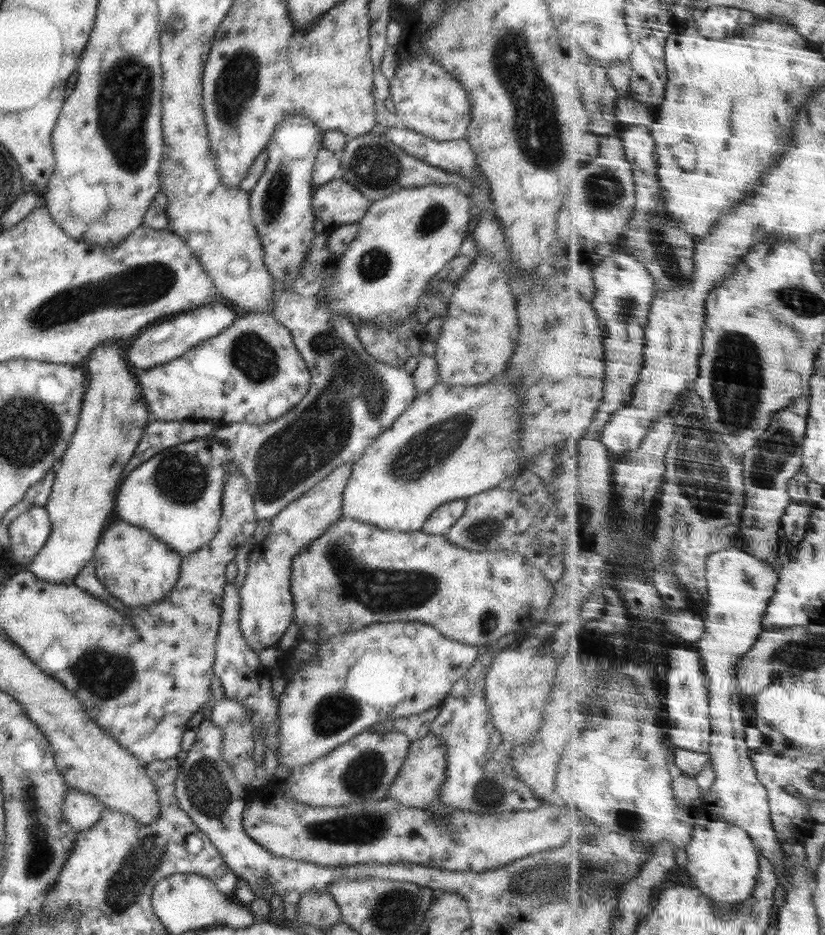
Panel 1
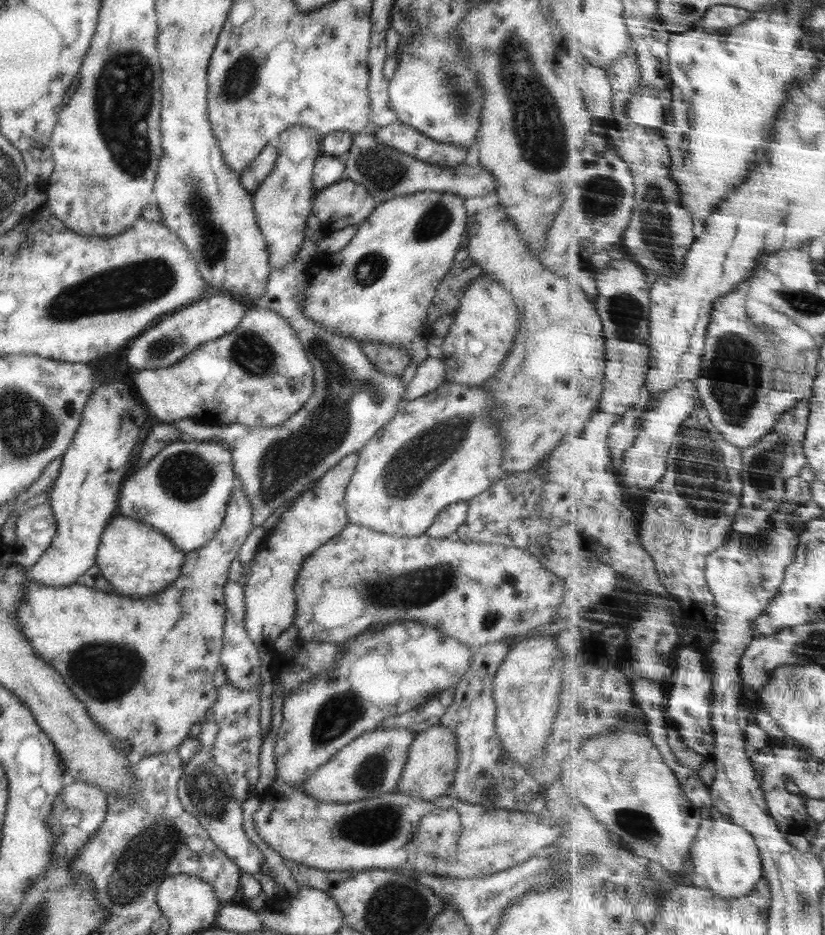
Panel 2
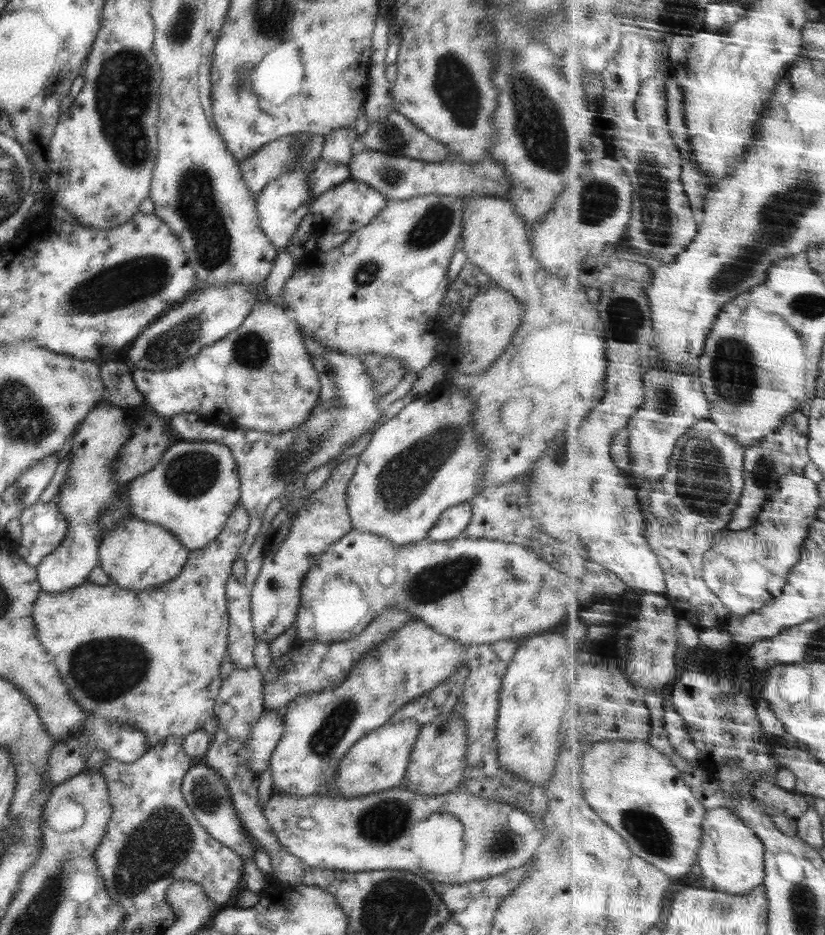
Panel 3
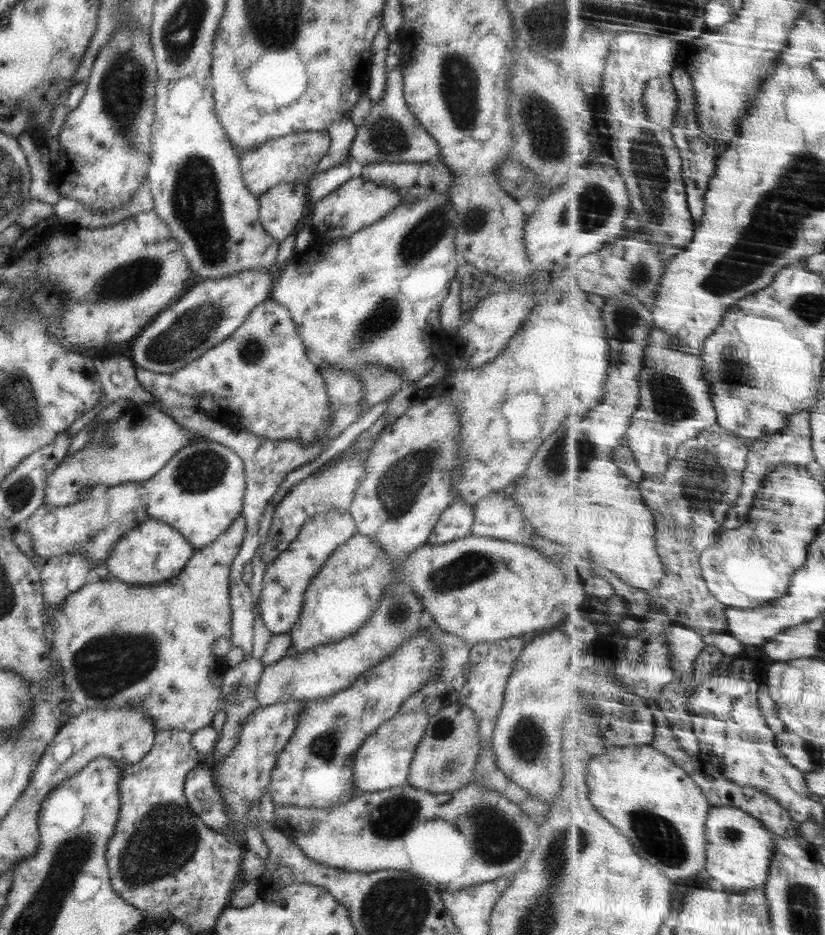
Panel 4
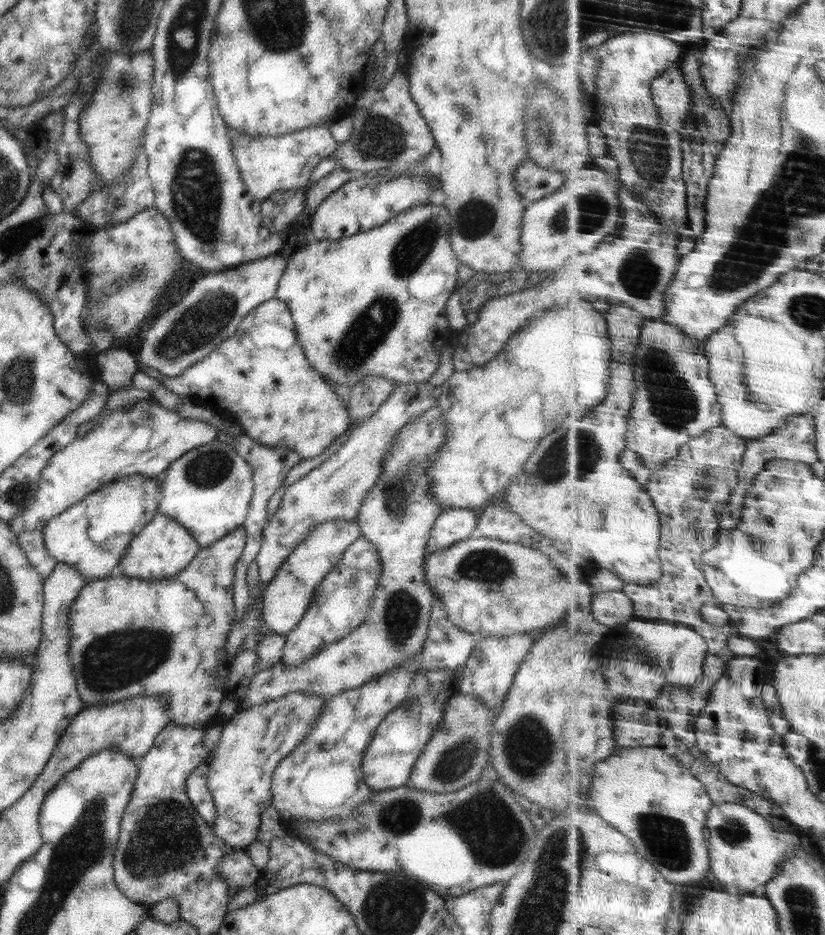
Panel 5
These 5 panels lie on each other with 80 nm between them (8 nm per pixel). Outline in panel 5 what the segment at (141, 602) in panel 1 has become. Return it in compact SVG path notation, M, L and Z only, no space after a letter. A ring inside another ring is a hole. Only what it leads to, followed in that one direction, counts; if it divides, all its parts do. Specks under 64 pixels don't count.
M158 513L149 517L146 526L133 535L119 560L116 574L144 581L168 579L183 571L199 550L196 539L184 526L167 515Z

